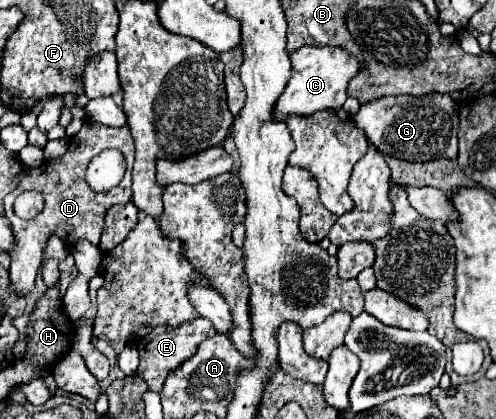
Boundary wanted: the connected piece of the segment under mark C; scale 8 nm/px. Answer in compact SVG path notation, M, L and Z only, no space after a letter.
M305 45L291 55L293 75L285 87L285 93L277 101L275 119L285 121L289 115L311 115L323 109L341 109L347 99L347 85L359 73L359 61L343 47L317 47Z

